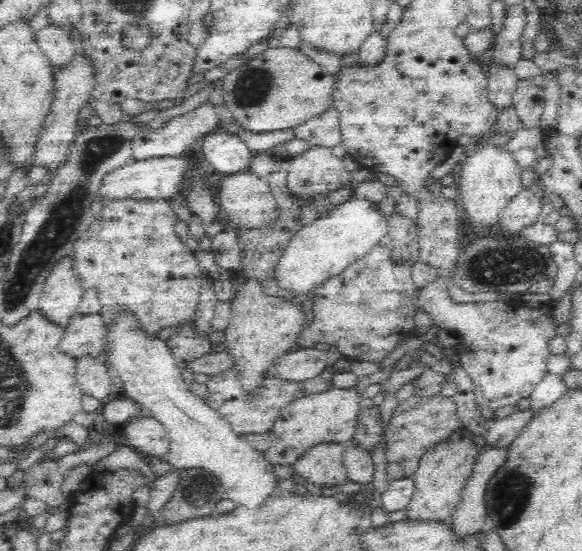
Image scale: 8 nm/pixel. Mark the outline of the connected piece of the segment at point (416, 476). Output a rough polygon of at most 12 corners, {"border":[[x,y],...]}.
{"border":[[472,433],[433,446],[410,477],[407,522],[444,522],[473,457]]}

